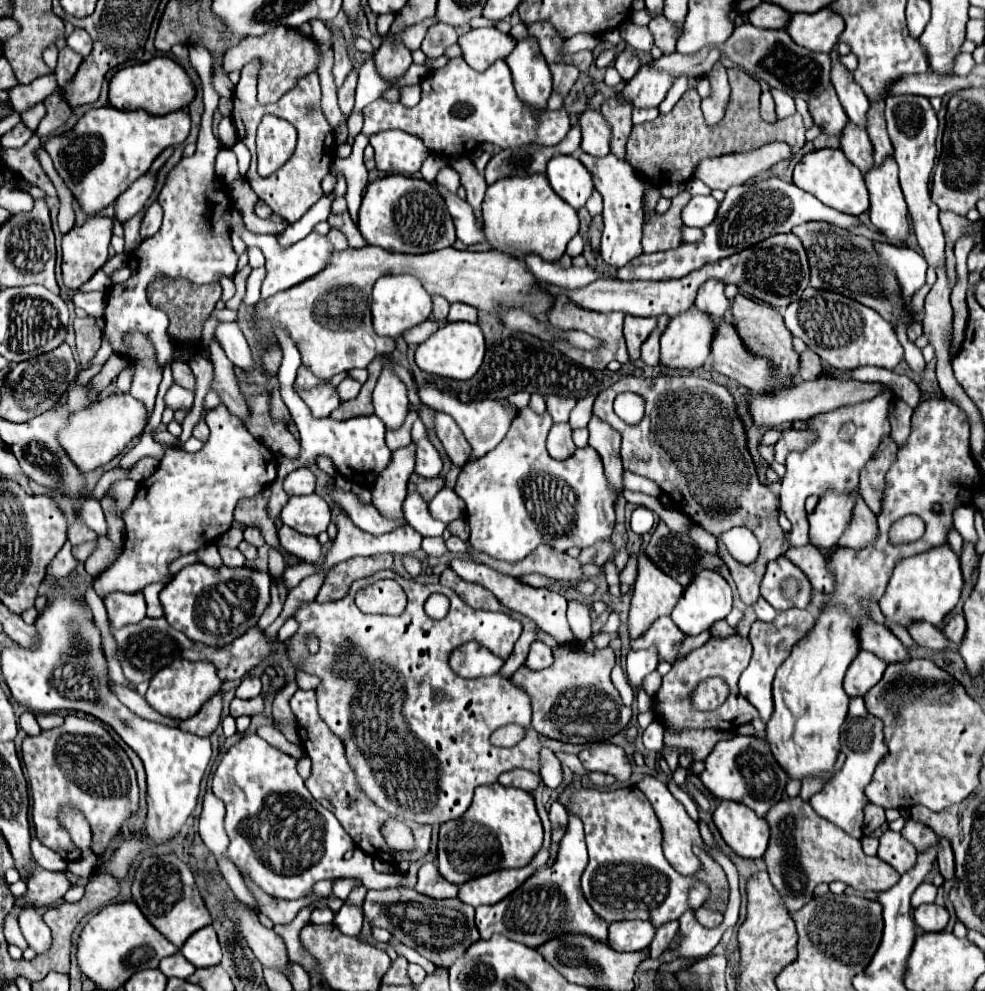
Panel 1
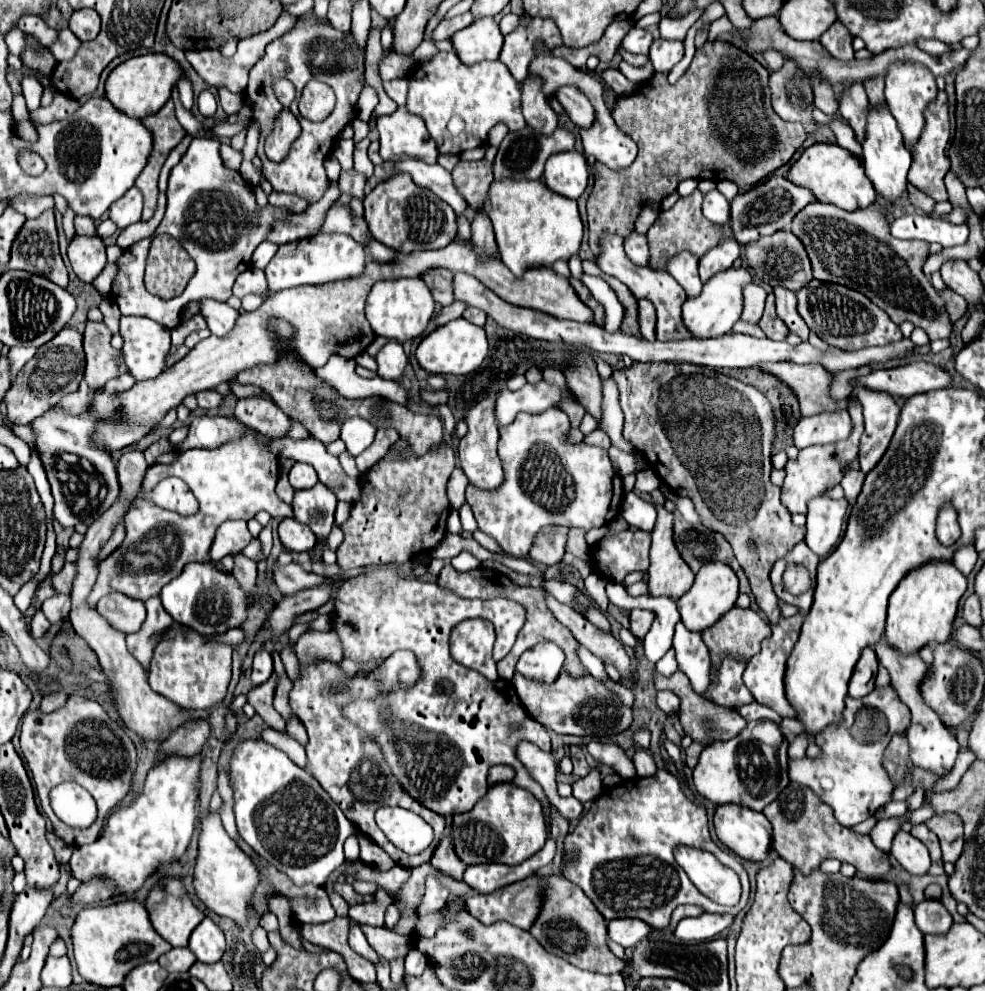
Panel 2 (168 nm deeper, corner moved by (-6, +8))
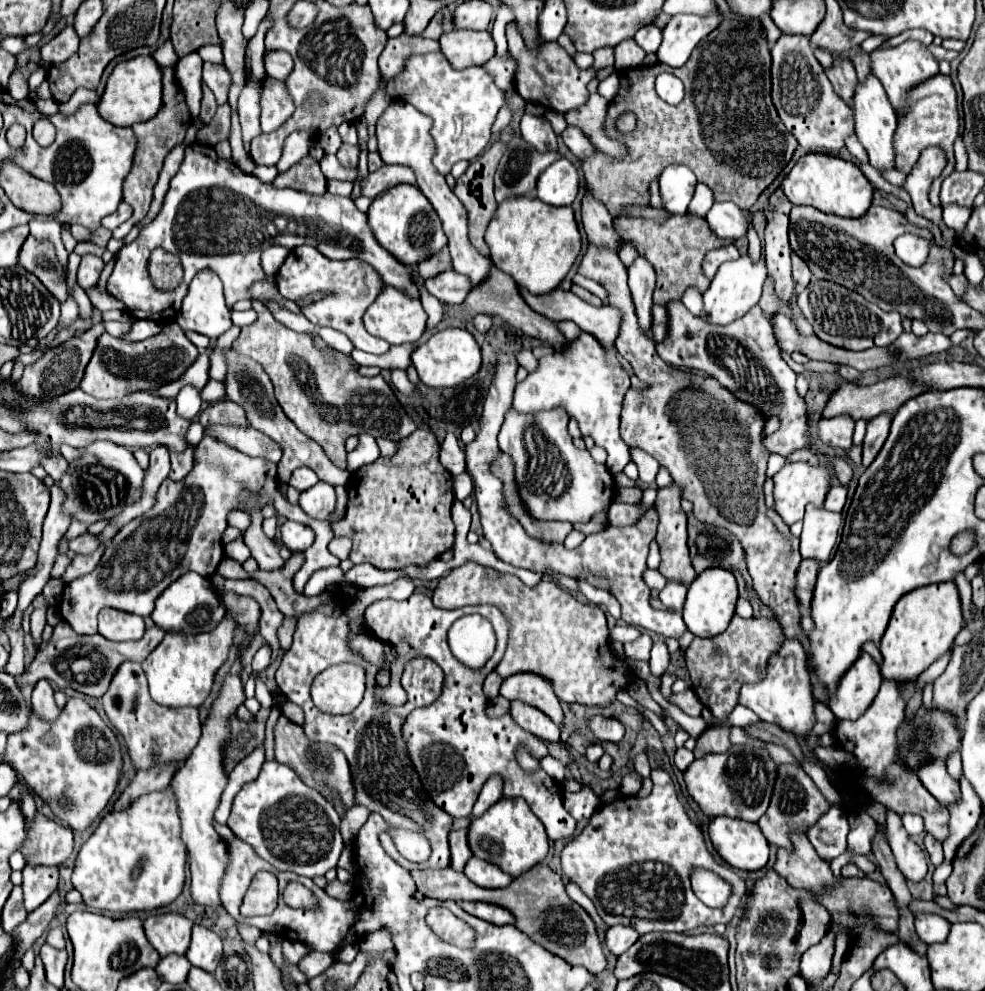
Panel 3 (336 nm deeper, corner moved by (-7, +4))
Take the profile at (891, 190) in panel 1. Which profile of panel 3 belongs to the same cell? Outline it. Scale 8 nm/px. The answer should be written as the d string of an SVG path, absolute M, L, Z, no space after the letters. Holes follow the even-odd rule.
M870 72L864 82L858 82L854 88L854 124L856 124L856 136L866 148L870 156L870 164L882 172L888 168L894 168L894 148L892 148L892 138L896 130L896 114L894 108L886 96L886 90L882 88L880 80Z

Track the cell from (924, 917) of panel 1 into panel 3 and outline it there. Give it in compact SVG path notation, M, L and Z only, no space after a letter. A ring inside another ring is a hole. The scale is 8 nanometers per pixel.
M916 914L914 924L916 924L916 934L926 944L944 942L948 938L948 932L950 932L950 922L946 922L938 914Z

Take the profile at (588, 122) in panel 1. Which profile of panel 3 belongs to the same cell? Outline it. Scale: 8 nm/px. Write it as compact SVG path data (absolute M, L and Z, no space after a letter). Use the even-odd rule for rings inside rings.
M516 22L506 24L506 38L510 56L516 60L516 74L514 74L514 88L516 92L530 102L544 102L548 108L556 112L568 112L580 108L588 100L586 84L594 78L594 70L582 70L574 64L572 56L558 46L558 42L542 42L538 48L530 50L522 36L518 34Z

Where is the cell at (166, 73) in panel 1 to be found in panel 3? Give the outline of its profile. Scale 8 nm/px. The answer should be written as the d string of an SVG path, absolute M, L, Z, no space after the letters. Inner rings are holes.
M136 56L126 62L118 62L106 82L106 90L96 104L104 120L114 126L132 126L156 116L162 106L162 72L150 56Z

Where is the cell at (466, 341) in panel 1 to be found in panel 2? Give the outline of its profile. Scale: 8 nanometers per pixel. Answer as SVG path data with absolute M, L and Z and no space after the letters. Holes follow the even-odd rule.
M465 318L451 320L445 326L435 328L429 336L425 336L415 352L421 368L425 368L431 374L469 374L473 372L483 358L487 356L487 336L481 326L471 324Z

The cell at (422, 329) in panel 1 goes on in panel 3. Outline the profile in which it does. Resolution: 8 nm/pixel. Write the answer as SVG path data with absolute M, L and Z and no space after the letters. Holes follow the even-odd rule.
M492 266L492 270L490 270L490 278L488 278L486 282L482 282L482 286L478 286L476 290L472 290L472 292L468 294L468 298L464 300L462 308L464 308L466 312L474 312L474 314L484 314L484 312L486 312L486 314L492 314L492 316L500 316L500 318L502 318L504 322L508 322L510 326L522 330L524 334L528 334L528 336L532 336L532 338L538 338L538 340L550 344L554 350L560 350L560 348L566 344L566 338L558 332L556 324L554 324L552 320L544 318L542 314L534 312L534 310L524 302L520 290L518 290L518 286L516 286L516 282L514 282L508 274L500 272L500 270L494 268L494 266Z

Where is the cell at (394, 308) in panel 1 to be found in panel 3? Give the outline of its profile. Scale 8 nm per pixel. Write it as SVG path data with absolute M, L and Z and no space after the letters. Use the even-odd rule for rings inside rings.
M384 286L364 314L364 326L372 336L390 344L418 342L426 328L426 312L420 300L406 298L394 286Z

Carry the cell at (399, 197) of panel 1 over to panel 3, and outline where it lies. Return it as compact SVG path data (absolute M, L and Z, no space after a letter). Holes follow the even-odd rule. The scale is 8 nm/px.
M398 184L376 196L368 210L368 222L376 240L406 266L416 266L446 246L446 234L442 230L440 218L434 214L434 208L426 196L412 184Z

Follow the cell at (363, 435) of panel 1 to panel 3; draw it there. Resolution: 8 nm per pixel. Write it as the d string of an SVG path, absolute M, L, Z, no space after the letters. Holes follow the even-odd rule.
M360 434L358 438L360 438L358 448L348 454L348 472L354 472L356 468L374 462L380 456L380 448L370 434Z

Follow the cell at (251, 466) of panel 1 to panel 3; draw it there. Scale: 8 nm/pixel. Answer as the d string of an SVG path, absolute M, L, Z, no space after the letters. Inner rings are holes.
M204 436L196 448L196 464L192 472L180 482L166 478L162 486L164 496L160 496L146 514L120 528L120 532L106 544L98 566L90 574L84 574L64 586L64 592L58 600L58 614L74 628L74 632L96 634L96 616L102 608L116 608L146 618L150 616L154 600L162 594L162 590L182 574L198 572L204 578L212 576L224 558L224 550L218 548L220 536L228 526L226 514L238 508L238 494L242 486L248 486L256 494L260 508L272 498L278 514L286 516L288 520L302 522L314 530L314 544L308 548L308 552L304 552L306 562L294 576L294 588L298 594L302 594L308 578L316 570L340 564L340 560L326 548L334 538L330 522L316 520L300 506L292 506L282 498L276 482L276 464L270 460L246 456L212 436Z

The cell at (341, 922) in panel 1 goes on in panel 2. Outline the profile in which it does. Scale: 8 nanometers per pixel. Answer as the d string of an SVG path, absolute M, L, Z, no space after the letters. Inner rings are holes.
M349 920L349 944L357 954L369 958L371 962L379 960L379 954L369 946L369 942L367 942L363 930L361 930L361 924L355 922L355 920Z

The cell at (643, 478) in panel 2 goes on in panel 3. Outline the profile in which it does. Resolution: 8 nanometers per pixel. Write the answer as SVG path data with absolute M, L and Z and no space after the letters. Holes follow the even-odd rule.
M630 448L630 456L632 456L632 462L638 466L640 480L646 482L646 484L654 484L654 478L656 478L656 474L658 474L660 464L658 464L650 454L646 454L646 452L640 450L640 448Z

